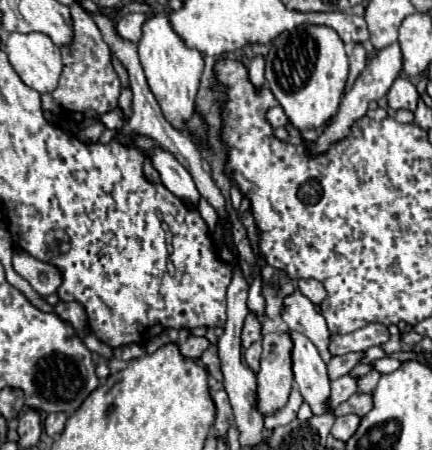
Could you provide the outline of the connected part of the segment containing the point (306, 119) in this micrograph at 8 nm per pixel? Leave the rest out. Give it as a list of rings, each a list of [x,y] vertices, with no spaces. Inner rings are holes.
[[[299,25],[271,43],[271,51],[265,61],[267,87],[283,107],[291,127],[297,131],[317,129],[337,113],[349,73],[349,63],[343,41],[333,29],[319,25]]]

